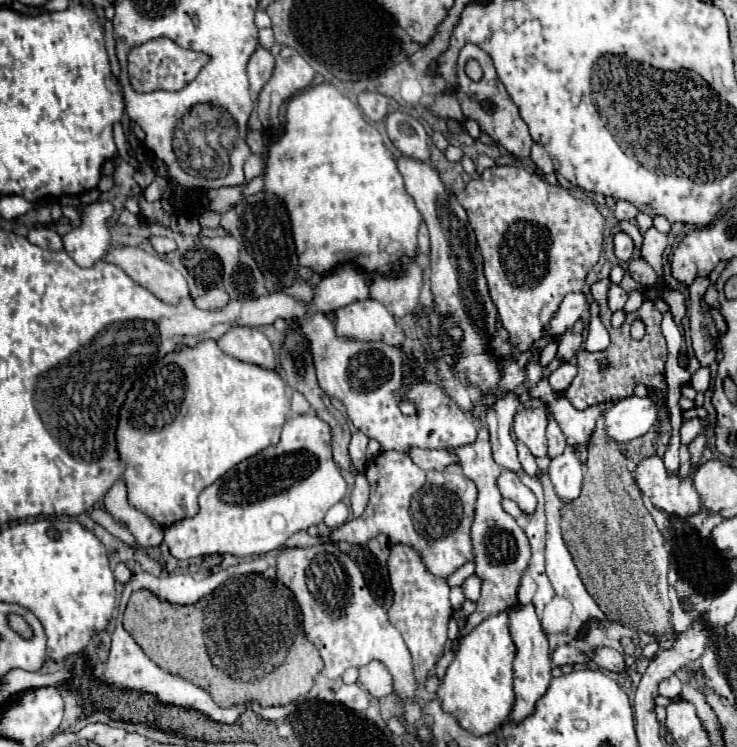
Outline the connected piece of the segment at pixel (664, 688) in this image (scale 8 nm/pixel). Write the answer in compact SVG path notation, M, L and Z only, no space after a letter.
M671 675L671 677L667 677L667 679L659 685L659 695L669 697L669 699L677 699L677 697L681 695L681 687L683 687L683 683L679 681L679 677L677 677L677 675Z

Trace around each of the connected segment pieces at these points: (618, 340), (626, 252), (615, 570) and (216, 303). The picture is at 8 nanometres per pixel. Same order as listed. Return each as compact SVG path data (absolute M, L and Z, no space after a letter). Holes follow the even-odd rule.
M601 279L591 285L591 295L597 301L597 305L601 307L601 321L611 335L611 345L605 351L607 357L603 357L603 351L599 351L599 353L579 351L577 353L577 361L579 361L577 377L573 379L573 383L567 389L567 399L577 409L585 409L589 405L609 401L609 399L631 397L633 387L637 383L649 385L653 389L663 389L663 385L665 385L667 345L665 345L665 337L661 333L661 313L657 309L655 311L635 311L635 313L627 315L625 323L619 329L613 329L611 327L611 309L607 305L609 287L611 287L609 279ZM635 319L641 319L645 323L645 337L641 341L633 341L633 337L631 337L631 323Z
M617 233L615 235L615 255L619 261L629 261L633 257L633 239L625 233Z
M603 417L597 419L597 427L587 443L585 457L585 475L581 495L561 507L561 531L563 541L575 561L575 567L581 575L581 581L587 593L595 599L599 609L605 613L609 621L619 621L621 625L649 633L657 641L675 639L675 629L671 623L671 599L669 599L669 583L667 583L667 563L671 549L663 533L657 529L651 513L643 503L641 489L637 487L629 467L629 457L621 449L621 445L611 439L605 431Z
M213 287L205 295L197 297L195 299L195 305L199 309L219 309L219 307L227 305L227 301L229 301L229 295L221 287Z

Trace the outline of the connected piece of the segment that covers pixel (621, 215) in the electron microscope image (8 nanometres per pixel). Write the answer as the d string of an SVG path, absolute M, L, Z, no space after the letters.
M617 201L617 207L615 207L615 217L621 221L621 219L627 219L627 221L633 221L635 219L635 215L637 215L637 209L631 205L631 203L627 203L627 201Z

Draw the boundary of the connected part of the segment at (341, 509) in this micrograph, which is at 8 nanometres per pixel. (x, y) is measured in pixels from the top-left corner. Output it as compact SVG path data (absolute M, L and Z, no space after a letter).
M337 503L337 505L333 505L333 507L327 511L327 515L325 515L325 525L327 525L329 529L337 529L337 527L341 527L341 525L347 521L347 515L349 515L347 505L345 505L345 503Z

